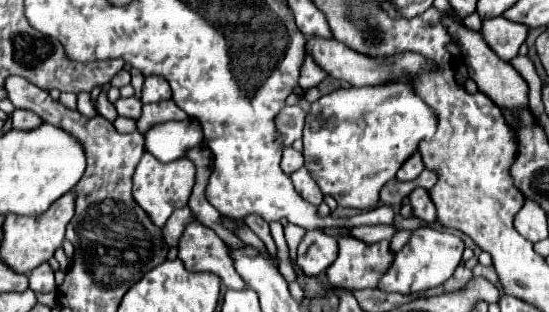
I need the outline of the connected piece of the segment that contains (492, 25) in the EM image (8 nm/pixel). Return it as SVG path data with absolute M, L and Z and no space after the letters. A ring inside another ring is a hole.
M504 16L482 20L482 36L486 44L498 54L500 60L508 62L518 56L518 48L526 40L528 28L506 20Z

